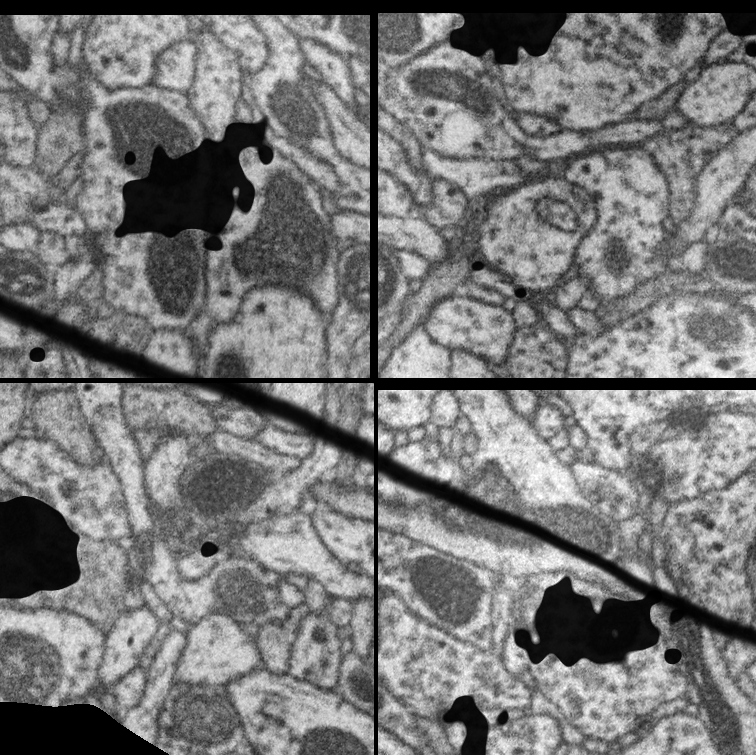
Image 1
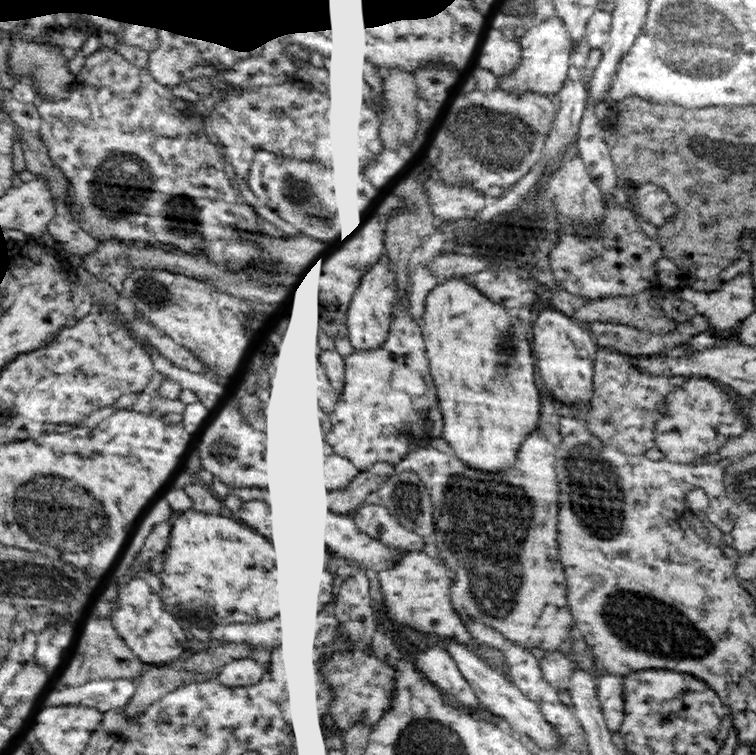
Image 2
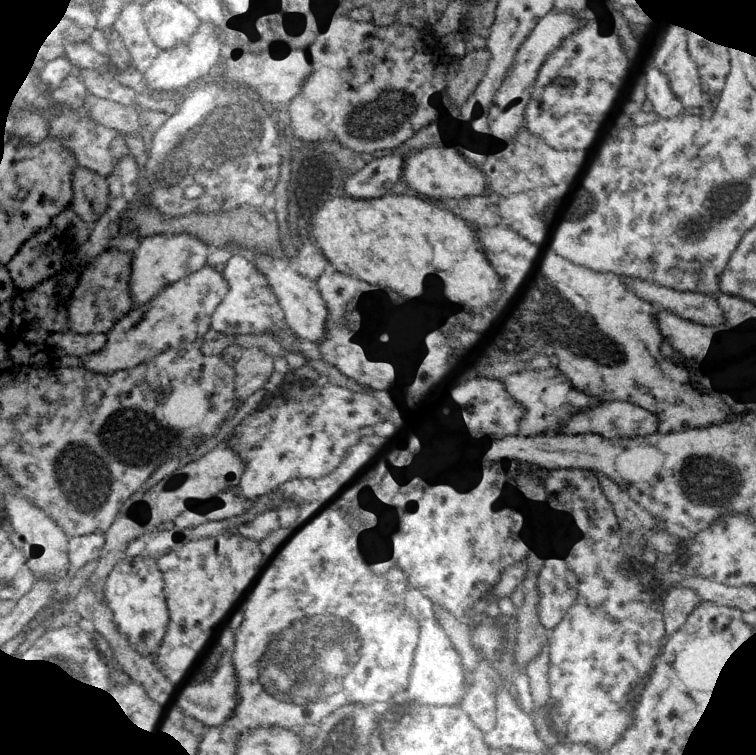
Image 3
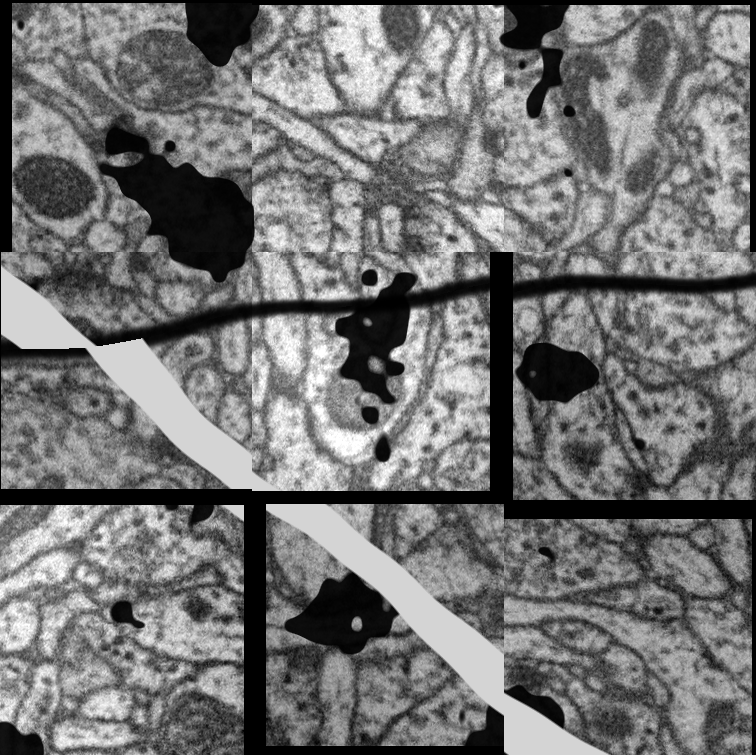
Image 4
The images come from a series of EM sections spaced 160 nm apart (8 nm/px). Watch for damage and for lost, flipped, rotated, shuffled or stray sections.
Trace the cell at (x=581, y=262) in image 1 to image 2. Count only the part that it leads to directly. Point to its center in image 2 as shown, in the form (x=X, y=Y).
(x=151, y=632)

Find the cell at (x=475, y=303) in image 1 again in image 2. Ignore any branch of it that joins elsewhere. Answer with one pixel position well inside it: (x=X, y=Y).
(x=237, y=456)

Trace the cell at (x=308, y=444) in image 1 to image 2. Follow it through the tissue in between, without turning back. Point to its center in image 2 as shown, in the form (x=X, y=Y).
(x=512, y=291)

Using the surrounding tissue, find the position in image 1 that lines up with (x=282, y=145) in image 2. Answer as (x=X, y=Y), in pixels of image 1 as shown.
(x=456, y=643)

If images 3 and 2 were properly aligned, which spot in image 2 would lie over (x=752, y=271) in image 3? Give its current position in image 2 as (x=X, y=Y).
(x=638, y=692)

